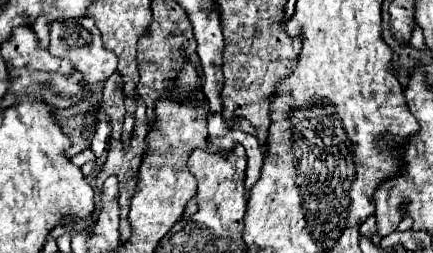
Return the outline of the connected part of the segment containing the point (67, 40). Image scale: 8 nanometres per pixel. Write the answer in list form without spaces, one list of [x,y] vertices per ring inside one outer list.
[[[89,16],[69,18],[69,20],[55,20],[55,22],[51,22],[49,32],[51,32],[49,52],[59,56],[59,58],[69,58],[73,68],[83,72],[85,82],[89,82],[89,84],[103,82],[105,78],[109,78],[117,70],[117,56],[111,54],[111,50],[103,48],[101,34],[99,34],[97,26],[93,24],[93,20]]]

